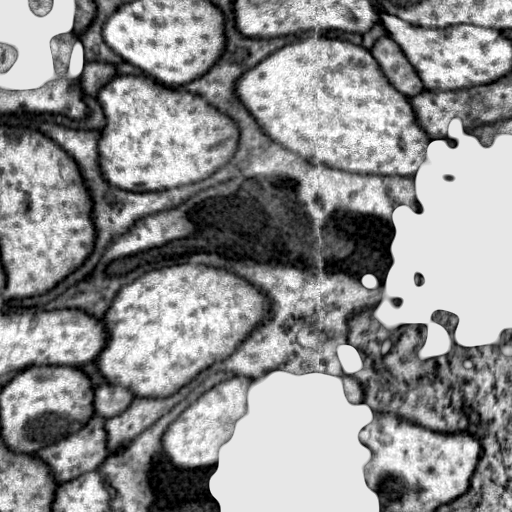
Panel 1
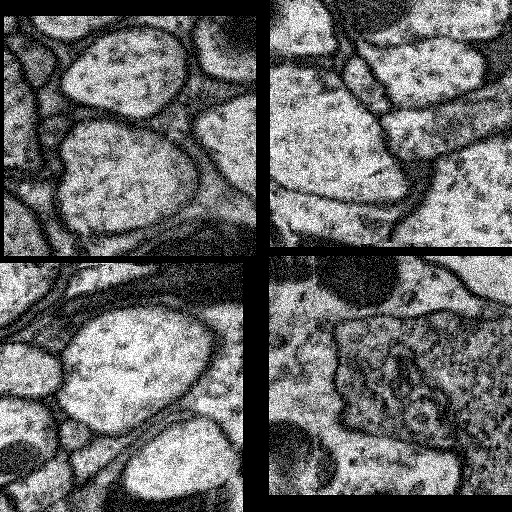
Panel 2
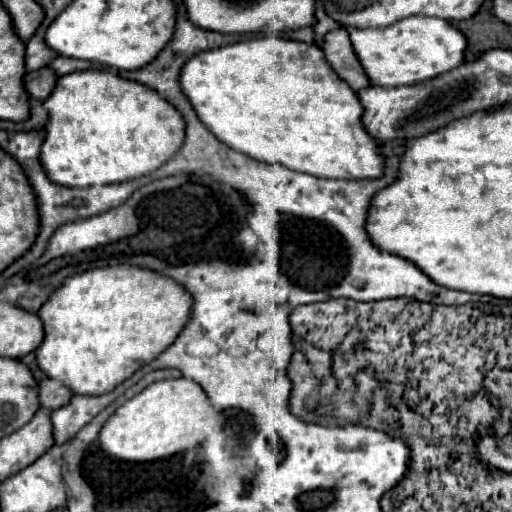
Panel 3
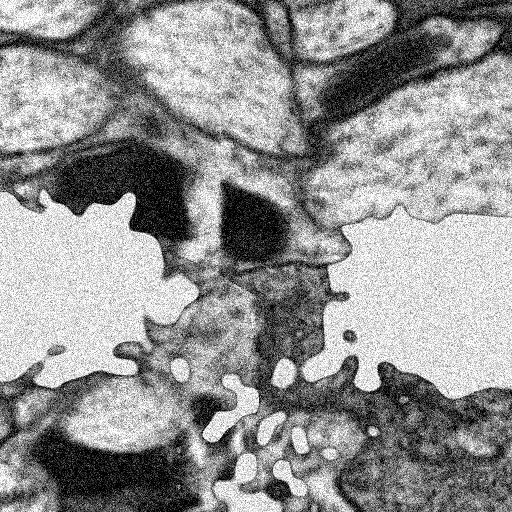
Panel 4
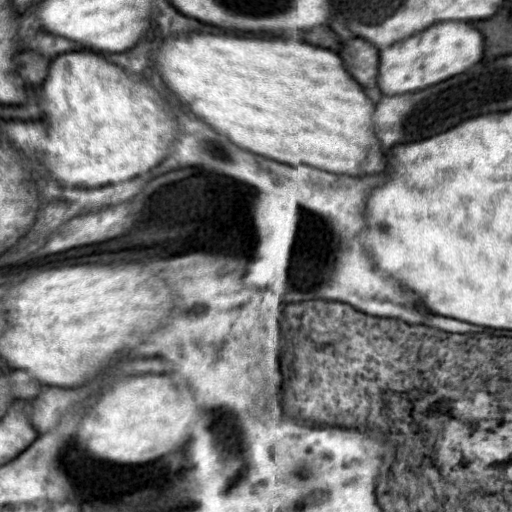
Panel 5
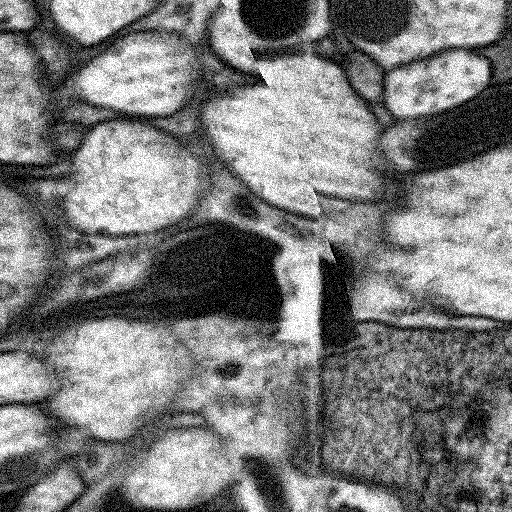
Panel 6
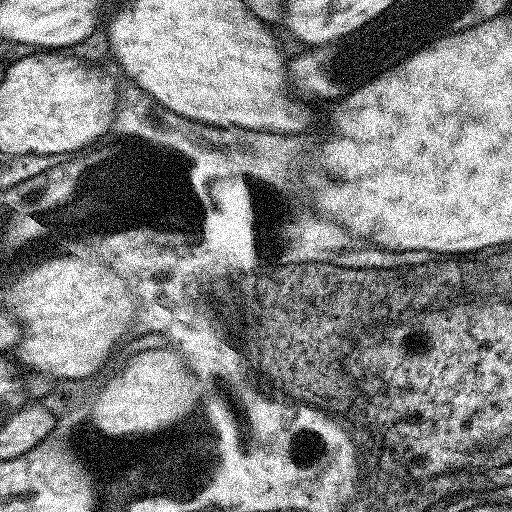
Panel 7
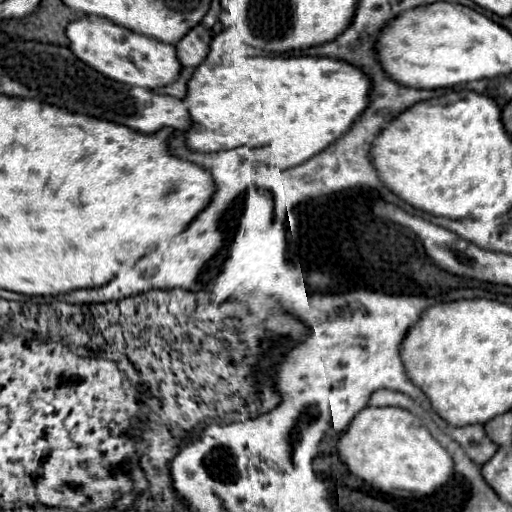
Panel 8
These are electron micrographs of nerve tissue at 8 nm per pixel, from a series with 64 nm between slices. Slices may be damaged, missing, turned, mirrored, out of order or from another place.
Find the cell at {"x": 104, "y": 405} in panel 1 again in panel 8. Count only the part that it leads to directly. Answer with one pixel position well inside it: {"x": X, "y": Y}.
{"x": 502, "y": 431}

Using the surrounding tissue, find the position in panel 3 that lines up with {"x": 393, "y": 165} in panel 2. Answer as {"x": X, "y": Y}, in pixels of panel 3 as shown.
{"x": 377, "y": 142}

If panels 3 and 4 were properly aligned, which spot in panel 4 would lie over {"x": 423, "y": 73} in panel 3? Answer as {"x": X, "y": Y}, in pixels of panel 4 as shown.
{"x": 356, "y": 46}

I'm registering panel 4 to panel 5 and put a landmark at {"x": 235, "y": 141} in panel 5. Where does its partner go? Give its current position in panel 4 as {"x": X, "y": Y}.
{"x": 169, "y": 112}

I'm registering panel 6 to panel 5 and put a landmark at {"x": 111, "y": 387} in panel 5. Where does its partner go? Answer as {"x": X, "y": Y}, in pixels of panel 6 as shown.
{"x": 163, "y": 440}

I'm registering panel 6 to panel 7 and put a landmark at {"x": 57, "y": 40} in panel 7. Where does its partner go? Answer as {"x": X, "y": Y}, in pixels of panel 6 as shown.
{"x": 134, "y": 109}

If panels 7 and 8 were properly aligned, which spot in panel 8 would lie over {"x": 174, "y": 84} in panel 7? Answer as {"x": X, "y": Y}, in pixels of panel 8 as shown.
{"x": 292, "y": 141}

